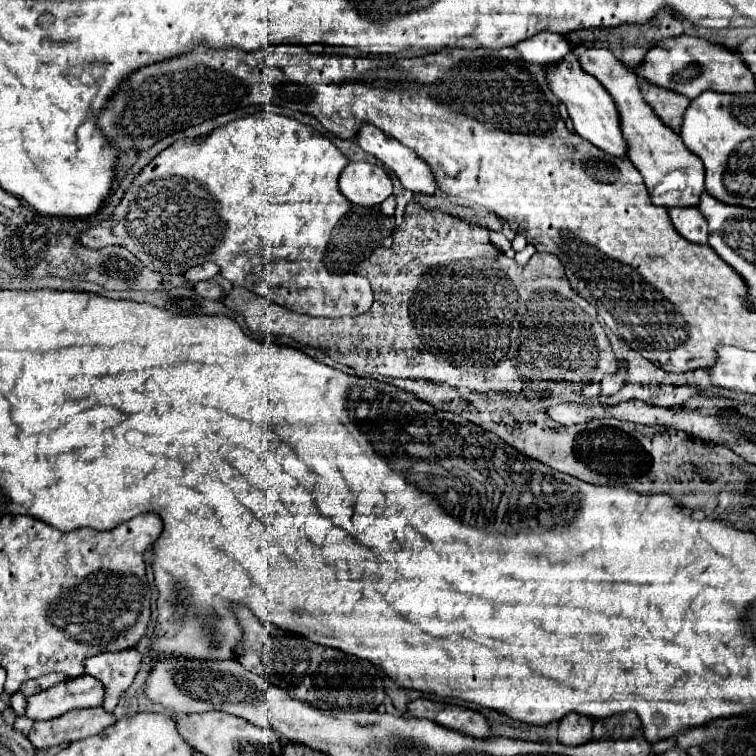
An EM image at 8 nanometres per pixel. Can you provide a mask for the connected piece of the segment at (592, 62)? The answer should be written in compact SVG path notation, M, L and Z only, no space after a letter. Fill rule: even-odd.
M588 48L578 60L582 68L590 72L594 78L598 78L614 98L622 122L620 124L622 134L628 144L628 158L642 174L650 200L656 206L666 206L666 208L698 206L700 194L704 190L704 166L700 160L696 160L694 154L688 154L688 146L684 146L680 134L668 130L668 126L664 126L664 122L660 122L660 118L652 114L648 102L640 98L636 72L626 68L608 48Z

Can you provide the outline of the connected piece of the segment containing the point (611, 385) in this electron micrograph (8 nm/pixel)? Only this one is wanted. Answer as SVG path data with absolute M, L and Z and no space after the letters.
M618 360L618 370L616 374L606 374L602 378L602 392L604 396L610 396L610 394L616 394L624 382L628 382L628 364L624 360Z

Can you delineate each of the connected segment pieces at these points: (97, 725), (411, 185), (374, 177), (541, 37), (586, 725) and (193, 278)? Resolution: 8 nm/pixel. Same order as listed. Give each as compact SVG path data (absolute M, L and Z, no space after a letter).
M82 708L82 710L72 710L68 714L62 714L60 718L34 724L28 734L28 740L38 750L60 746L60 744L70 744L74 740L100 734L104 728L116 722L114 716L90 716L90 714L92 714L90 710Z
M362 124L356 134L356 144L364 152L376 156L390 170L394 170L394 174L400 178L400 182L406 190L422 192L428 196L434 194L436 182L434 182L430 168L416 154L410 154L410 150L406 146L402 146L394 138L386 136L376 126Z
M350 162L340 174L340 192L352 204L376 206L392 194L392 180L376 164Z
M540 32L540 34L516 44L516 50L528 62L548 64L548 62L562 60L570 52L570 44L562 34Z
M568 714L558 724L558 742L568 746L586 744L592 740L592 720L580 714Z
M204 262L200 266L194 266L194 268L188 268L184 272L184 278L192 284L196 282L202 282L202 280L212 280L216 274L220 272L220 268L214 264L214 262Z

